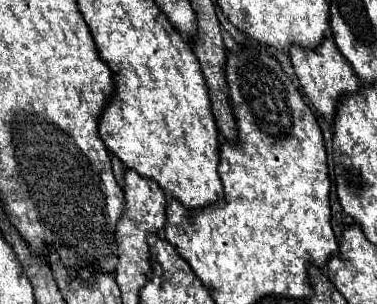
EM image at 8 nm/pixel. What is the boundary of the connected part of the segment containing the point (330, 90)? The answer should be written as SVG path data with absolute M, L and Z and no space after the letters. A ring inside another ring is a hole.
M326 34L326 38L314 50L300 48L300 46L292 46L290 60L294 64L296 76L298 76L300 84L302 84L308 100L314 104L314 108L326 120L332 120L334 118L336 104L338 104L338 96L342 96L342 94L354 94L354 90L358 90L358 86L360 86L358 76L354 74L354 70L348 64L348 60L340 54L340 50L336 48L336 44L334 44L334 40L332 40L330 34Z

